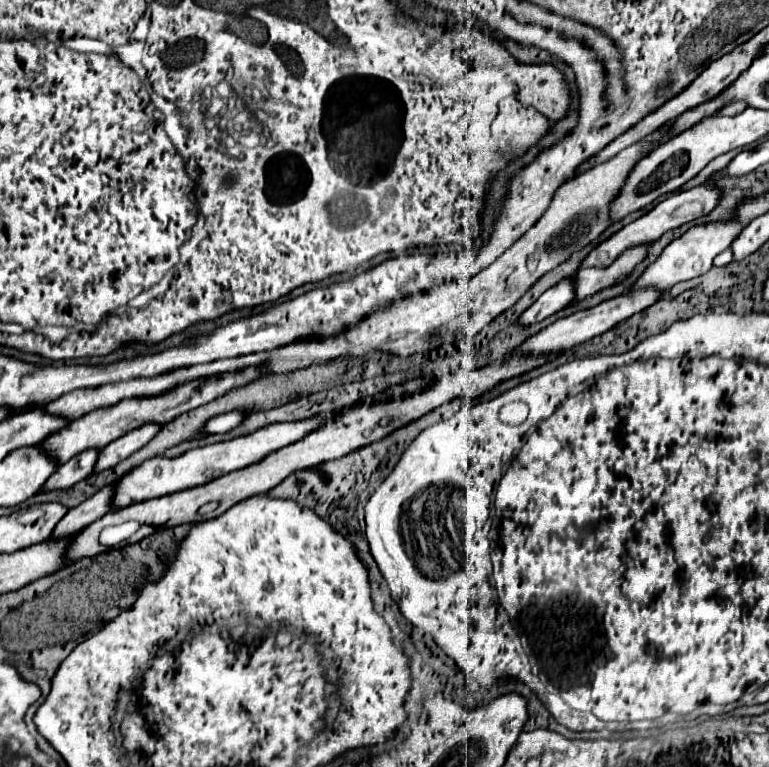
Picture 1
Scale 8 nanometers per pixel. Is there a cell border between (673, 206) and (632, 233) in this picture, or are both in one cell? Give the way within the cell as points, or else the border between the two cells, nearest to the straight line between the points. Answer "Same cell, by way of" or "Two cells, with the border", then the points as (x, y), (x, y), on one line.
Same cell, by way of (652, 217)

